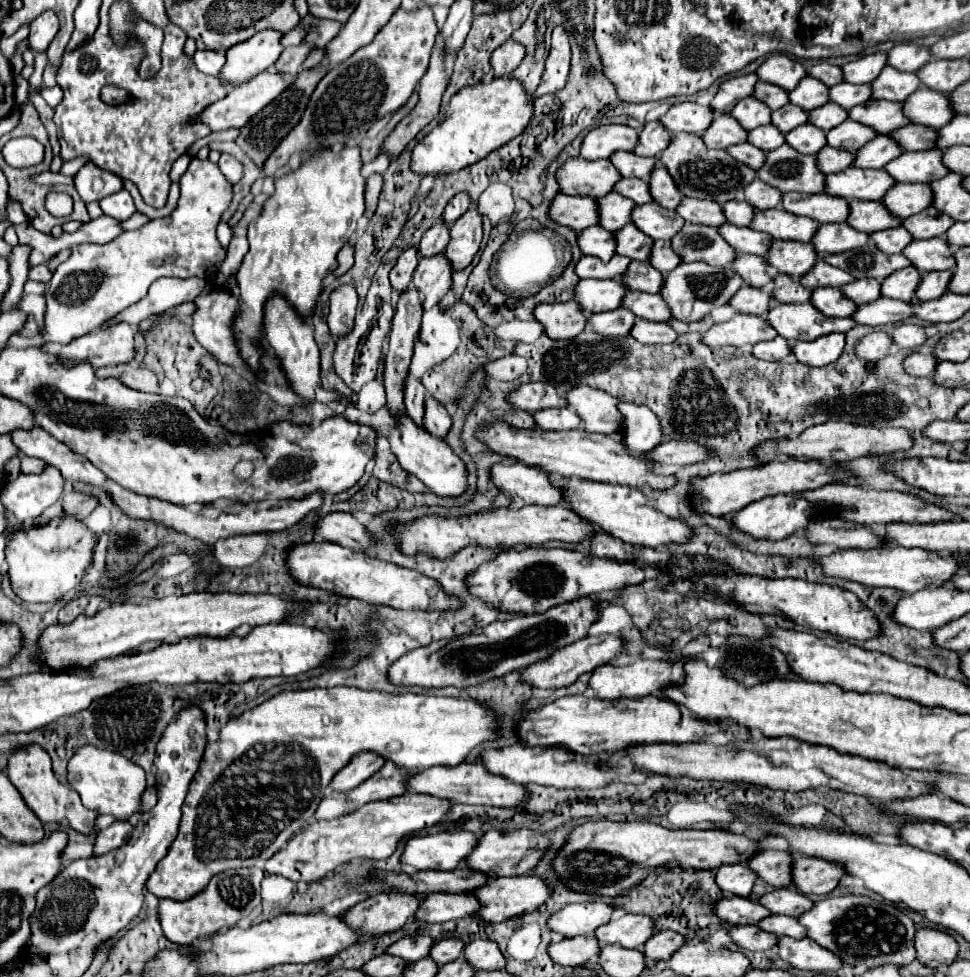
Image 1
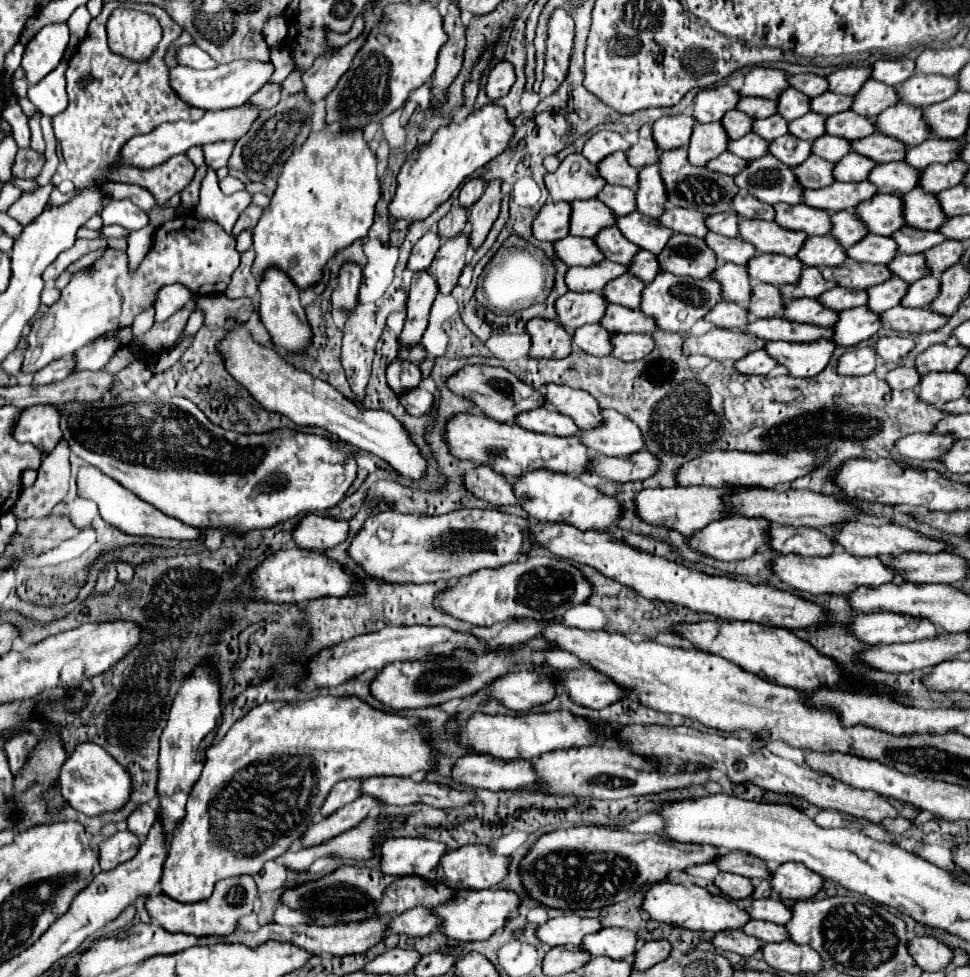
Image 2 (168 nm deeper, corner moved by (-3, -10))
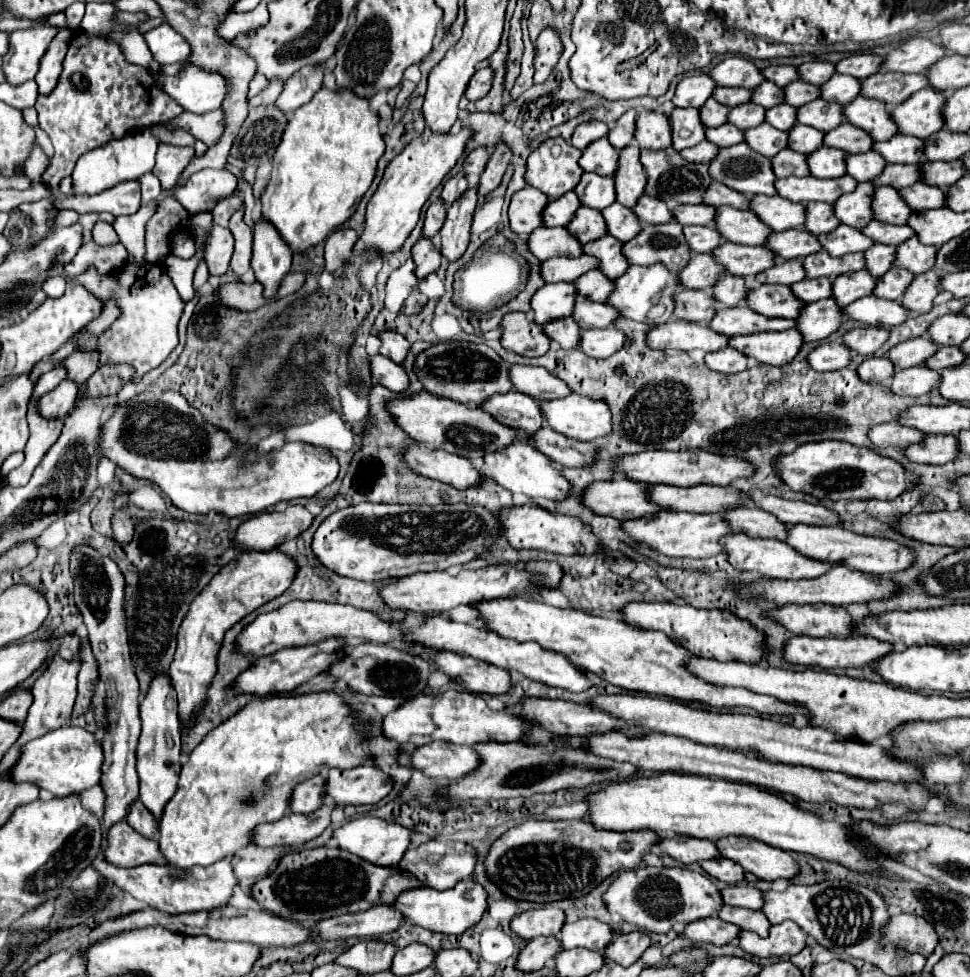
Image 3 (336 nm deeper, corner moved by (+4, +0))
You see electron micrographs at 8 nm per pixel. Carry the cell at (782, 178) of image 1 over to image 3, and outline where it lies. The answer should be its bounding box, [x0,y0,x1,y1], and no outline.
[710,142,776,196]

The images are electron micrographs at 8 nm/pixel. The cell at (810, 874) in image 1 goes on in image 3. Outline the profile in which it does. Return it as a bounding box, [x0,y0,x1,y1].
[716,836,800,882]

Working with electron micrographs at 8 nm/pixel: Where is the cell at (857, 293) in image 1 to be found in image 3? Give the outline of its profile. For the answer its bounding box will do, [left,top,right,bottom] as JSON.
[790,278,832,304]

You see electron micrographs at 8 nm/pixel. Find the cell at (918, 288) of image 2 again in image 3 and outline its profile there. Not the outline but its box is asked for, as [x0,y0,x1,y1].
[874,268,914,300]

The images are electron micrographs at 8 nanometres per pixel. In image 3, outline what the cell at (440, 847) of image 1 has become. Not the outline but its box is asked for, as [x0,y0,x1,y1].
[334,818,412,866]

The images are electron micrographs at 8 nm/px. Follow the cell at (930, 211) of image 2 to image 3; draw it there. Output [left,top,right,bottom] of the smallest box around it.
[872,186,912,224]

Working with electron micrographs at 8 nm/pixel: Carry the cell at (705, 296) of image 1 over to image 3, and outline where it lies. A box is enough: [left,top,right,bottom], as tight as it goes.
[608,264,682,326]

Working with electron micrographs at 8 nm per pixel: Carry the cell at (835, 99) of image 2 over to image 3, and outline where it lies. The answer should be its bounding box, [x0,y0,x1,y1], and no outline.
[784,82,820,108]

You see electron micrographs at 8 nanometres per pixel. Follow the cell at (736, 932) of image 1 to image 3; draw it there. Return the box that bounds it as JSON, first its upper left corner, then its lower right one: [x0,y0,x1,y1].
[684,916,740,946]

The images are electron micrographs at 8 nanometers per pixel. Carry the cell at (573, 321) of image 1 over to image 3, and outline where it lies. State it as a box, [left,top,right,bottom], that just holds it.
[502,312,550,356]

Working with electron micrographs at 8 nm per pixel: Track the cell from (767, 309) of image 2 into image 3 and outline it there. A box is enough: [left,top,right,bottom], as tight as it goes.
[714,274,750,306]

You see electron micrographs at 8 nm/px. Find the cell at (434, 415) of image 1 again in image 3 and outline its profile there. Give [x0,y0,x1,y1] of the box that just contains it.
[370,354,408,394]

